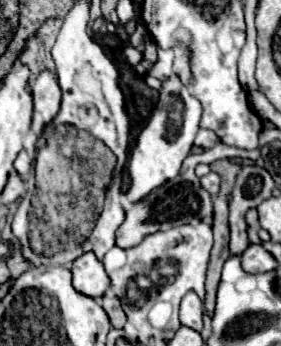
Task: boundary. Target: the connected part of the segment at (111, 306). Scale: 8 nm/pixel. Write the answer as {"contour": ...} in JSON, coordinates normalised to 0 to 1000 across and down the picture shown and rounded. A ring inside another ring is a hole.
{"contour":[[[384,850],[363,855],[356,861],[356,884],[377,896],[399,948],[441,948],[448,908],[441,908],[441,896],[434,896],[434,884],[427,884],[427,873],[420,873],[413,855],[384,855]]]}

